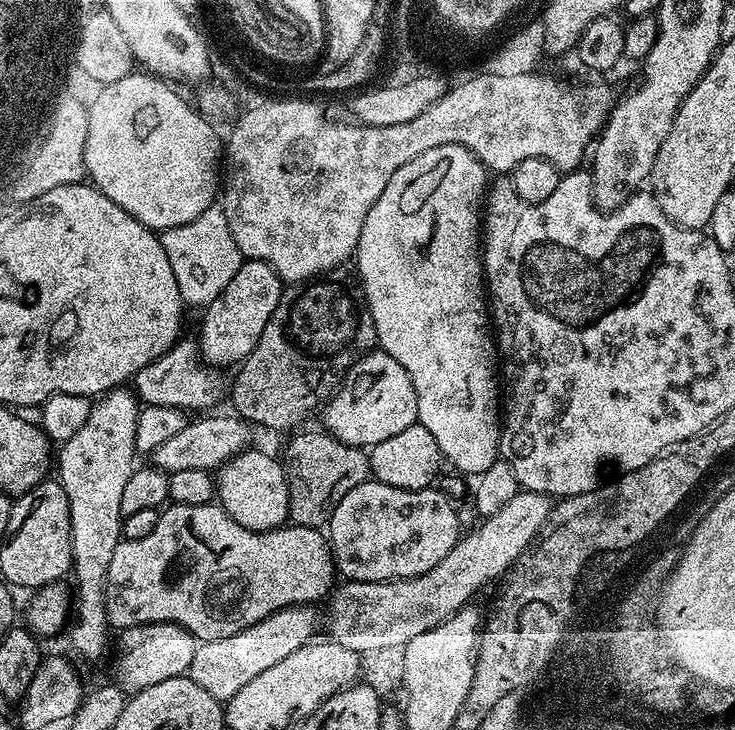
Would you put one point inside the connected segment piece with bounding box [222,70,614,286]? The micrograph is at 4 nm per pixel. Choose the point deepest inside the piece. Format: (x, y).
(296, 187)

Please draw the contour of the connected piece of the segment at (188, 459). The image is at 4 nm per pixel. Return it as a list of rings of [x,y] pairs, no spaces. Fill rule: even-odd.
[[[204,414],[199,418],[189,419],[188,424],[182,426],[180,433],[171,436],[170,442],[162,442],[158,450],[151,452],[151,463],[161,472],[169,474],[178,470],[218,470],[239,452],[249,451],[251,444],[248,443],[252,440],[253,429],[247,420],[241,420],[235,414],[212,415],[216,414]]]

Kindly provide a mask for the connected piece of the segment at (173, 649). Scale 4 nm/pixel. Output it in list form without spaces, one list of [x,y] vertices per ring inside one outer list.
[[[150,623],[130,627],[123,629],[119,636],[112,678],[128,694],[141,692],[147,686],[157,685],[167,678],[185,675],[198,643],[184,627],[175,623]]]

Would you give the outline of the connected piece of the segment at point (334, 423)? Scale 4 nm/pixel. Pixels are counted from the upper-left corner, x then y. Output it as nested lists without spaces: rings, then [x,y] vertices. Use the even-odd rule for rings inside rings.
[[[369,350],[352,363],[339,388],[323,405],[323,427],[343,444],[371,449],[373,444],[394,438],[406,426],[417,423],[418,398],[410,374],[390,354],[383,350]]]

